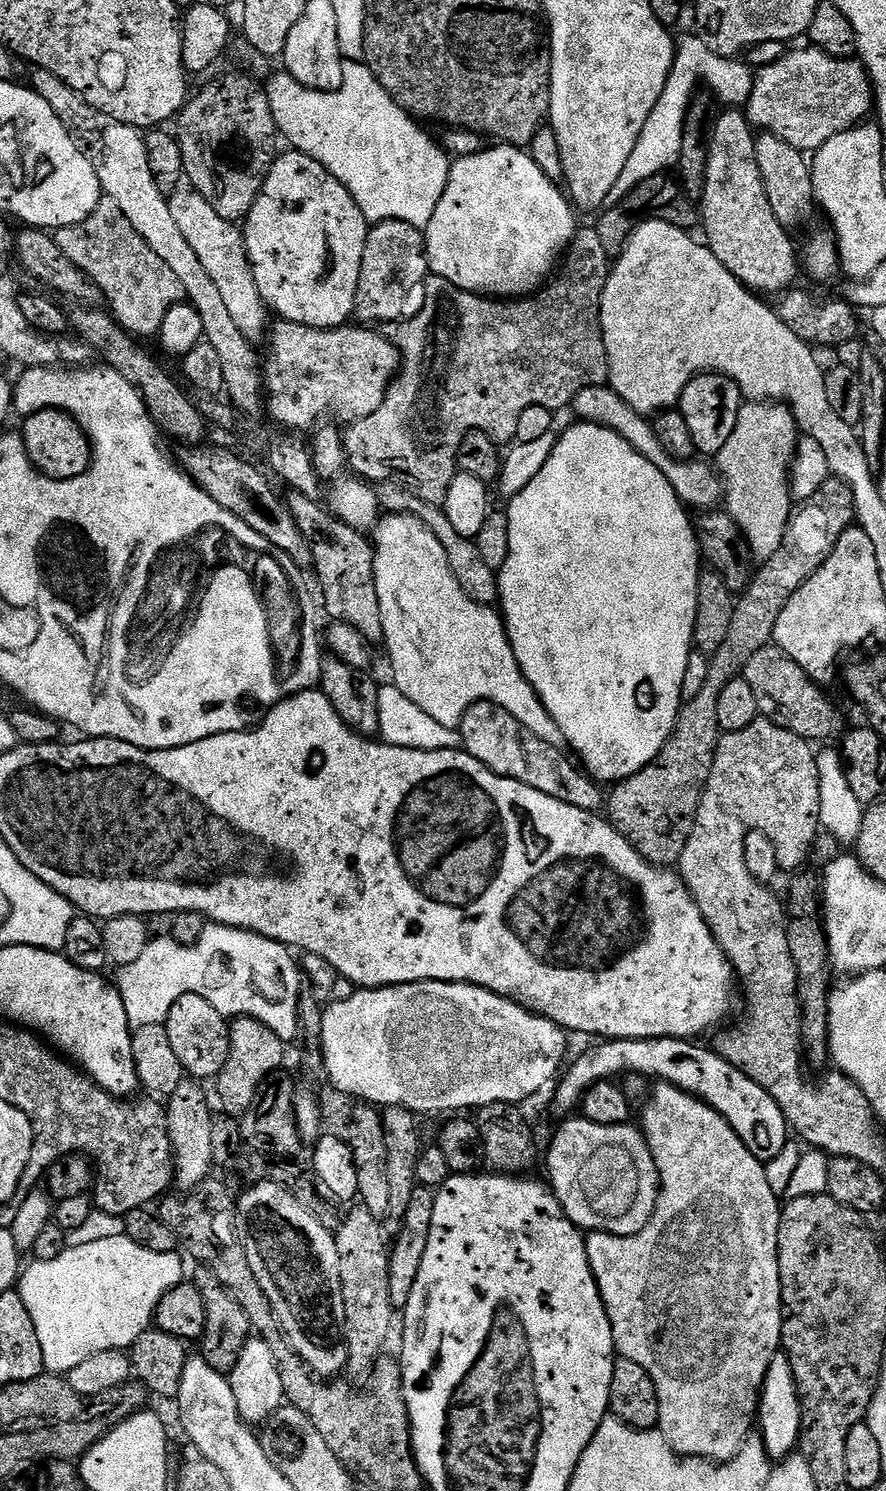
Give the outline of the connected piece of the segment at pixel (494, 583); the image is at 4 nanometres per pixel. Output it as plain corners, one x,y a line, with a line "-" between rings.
391,482
377,483
374,489
381,509
385,513
406,512
417,516
434,534
434,538
438,538
438,542
442,544
442,550
446,552
446,558
450,562
450,570
454,574
454,578
458,578
458,586
462,586
462,590
466,590
470,599
489,606
495,605
499,601
500,582
497,569
486,566
486,562
482,562
482,554
478,554
475,539
458,534
458,530
454,530
454,526
450,526
450,518
446,518
443,507
422,502
409,489

